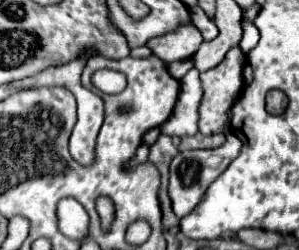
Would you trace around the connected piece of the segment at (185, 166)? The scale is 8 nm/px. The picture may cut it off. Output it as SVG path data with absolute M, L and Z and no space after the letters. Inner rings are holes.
M228 132L226 142L222 146L212 148L212 150L188 150L188 152L178 154L172 160L168 190L172 198L172 208L178 218L184 218L186 214L190 214L196 208L196 204L204 196L204 190L208 190L208 186L228 168L228 164L240 154L240 148L242 148L242 142L232 132ZM182 180L184 180L184 188L182 188Z

